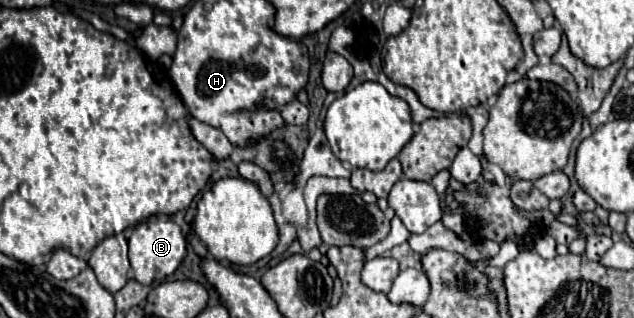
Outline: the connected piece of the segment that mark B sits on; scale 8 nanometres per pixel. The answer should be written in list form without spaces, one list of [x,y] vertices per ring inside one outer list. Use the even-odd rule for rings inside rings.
[[[149,217],[141,221],[133,233],[129,235],[129,261],[131,261],[131,275],[135,281],[143,285],[157,285],[163,283],[183,261],[187,247],[181,227],[165,217]]]

